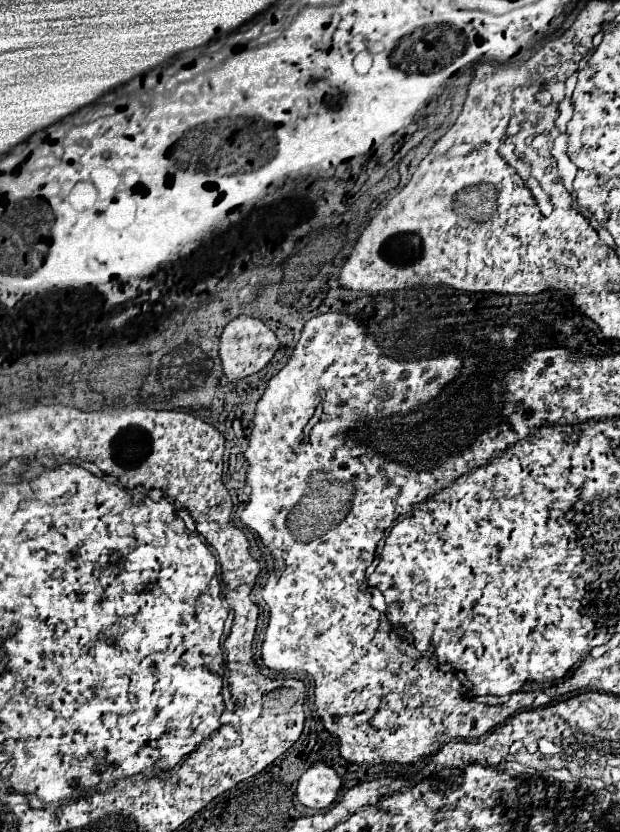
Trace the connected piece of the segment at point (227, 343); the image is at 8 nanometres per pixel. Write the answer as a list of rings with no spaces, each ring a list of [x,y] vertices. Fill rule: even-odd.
[[[246,315],[236,317],[224,327],[224,333],[220,337],[220,363],[222,363],[224,377],[228,381],[240,381],[248,375],[262,371],[268,365],[268,361],[274,357],[276,349],[278,349],[276,335],[260,319],[246,317]]]

